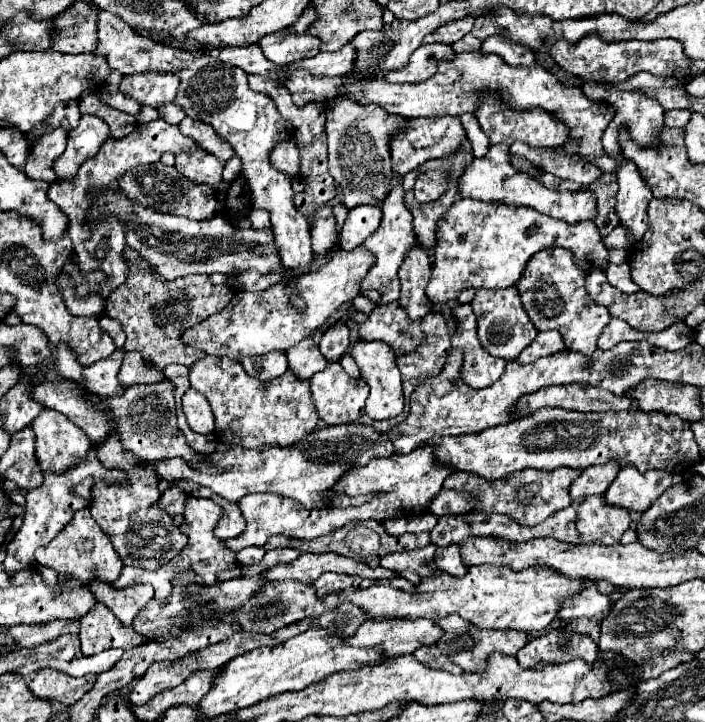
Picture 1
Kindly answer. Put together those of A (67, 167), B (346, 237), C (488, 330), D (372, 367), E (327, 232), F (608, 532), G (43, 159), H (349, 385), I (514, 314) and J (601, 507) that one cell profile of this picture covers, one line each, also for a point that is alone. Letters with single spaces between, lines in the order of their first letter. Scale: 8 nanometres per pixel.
A
B
C I
D
E
F J
G
H

